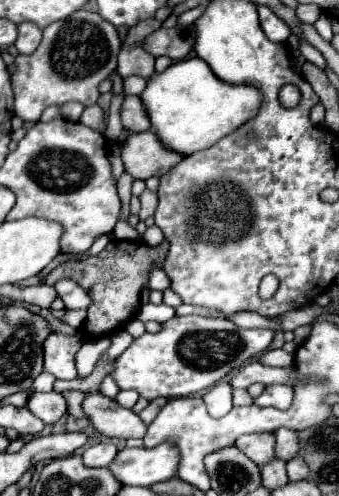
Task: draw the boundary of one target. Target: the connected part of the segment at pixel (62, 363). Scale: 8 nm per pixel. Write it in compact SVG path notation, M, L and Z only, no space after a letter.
M53 336L43 342L43 360L45 370L51 372L59 380L73 380L77 378L75 370L75 354L81 348L79 338L67 336Z

